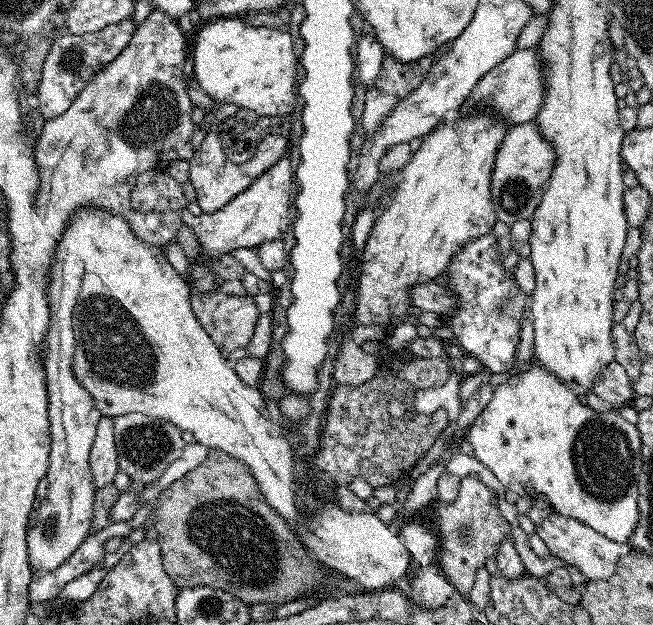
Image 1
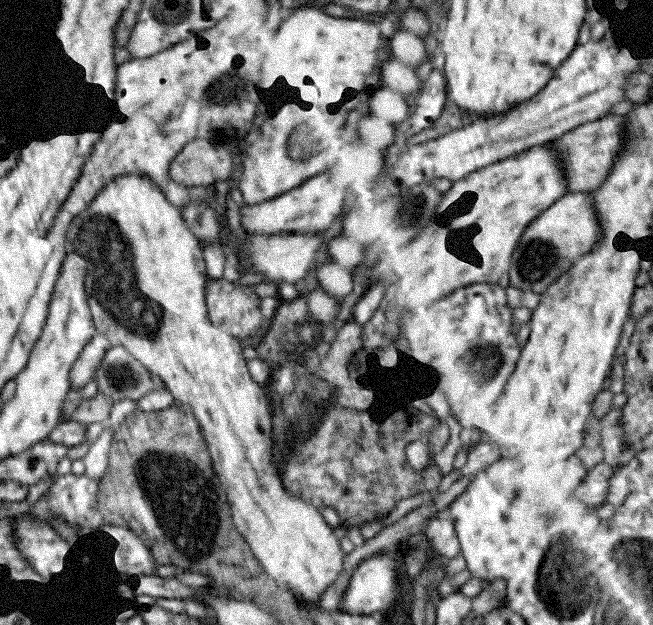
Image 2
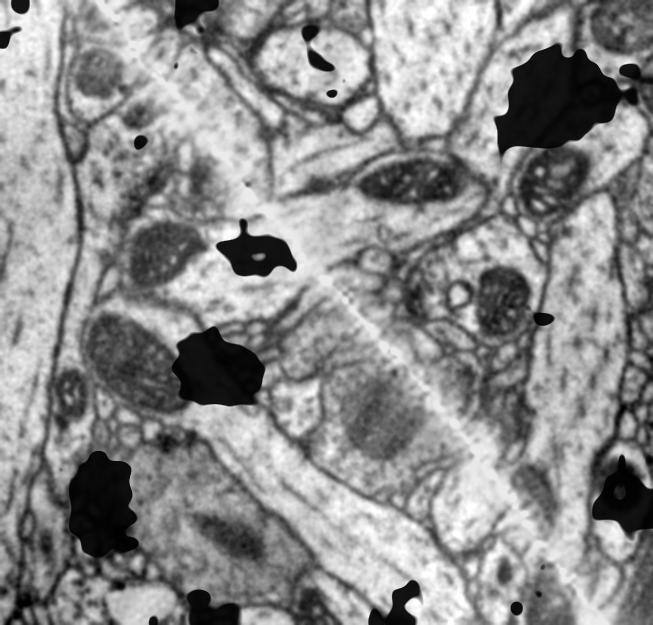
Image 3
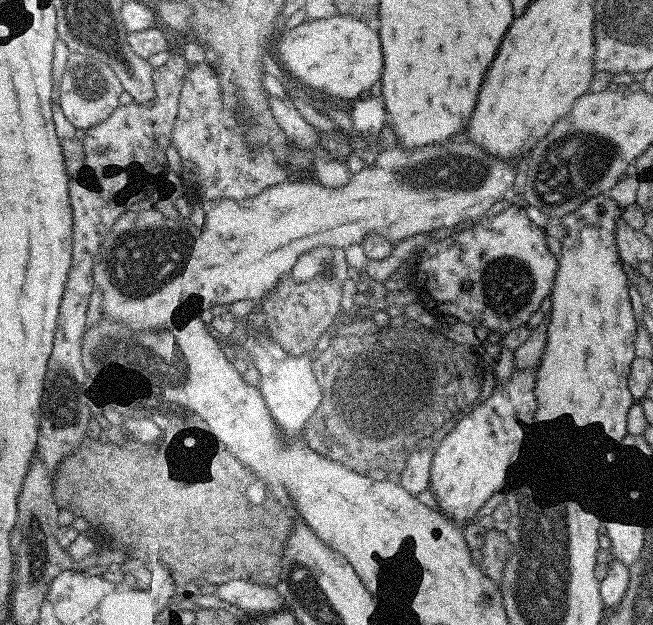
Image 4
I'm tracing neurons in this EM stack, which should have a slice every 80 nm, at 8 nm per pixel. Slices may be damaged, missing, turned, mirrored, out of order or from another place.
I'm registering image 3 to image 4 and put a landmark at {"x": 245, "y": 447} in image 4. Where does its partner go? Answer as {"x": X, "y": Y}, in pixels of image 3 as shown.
{"x": 249, "y": 469}

